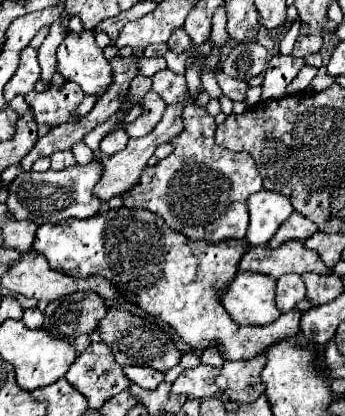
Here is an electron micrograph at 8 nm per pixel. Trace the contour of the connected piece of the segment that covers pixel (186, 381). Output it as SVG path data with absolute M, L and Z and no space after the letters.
M198 365L194 369L186 369L172 385L172 393L186 395L188 399L208 399L218 393L218 385L214 383L218 369L210 365Z

